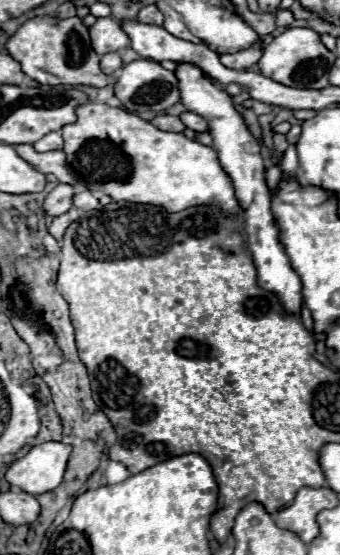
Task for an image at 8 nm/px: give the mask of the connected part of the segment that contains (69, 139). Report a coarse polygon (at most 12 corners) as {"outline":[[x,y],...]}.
{"outline":[[88,102],[62,128],[112,200],[238,218],[214,148]]}

